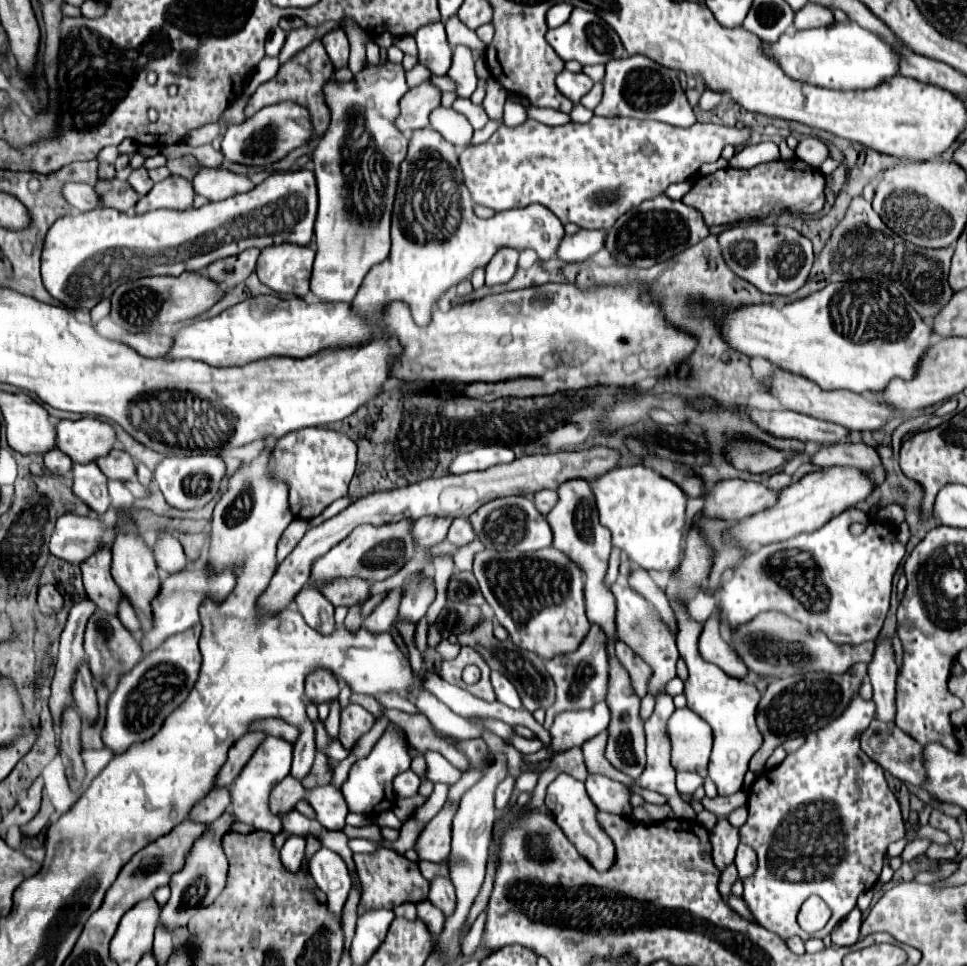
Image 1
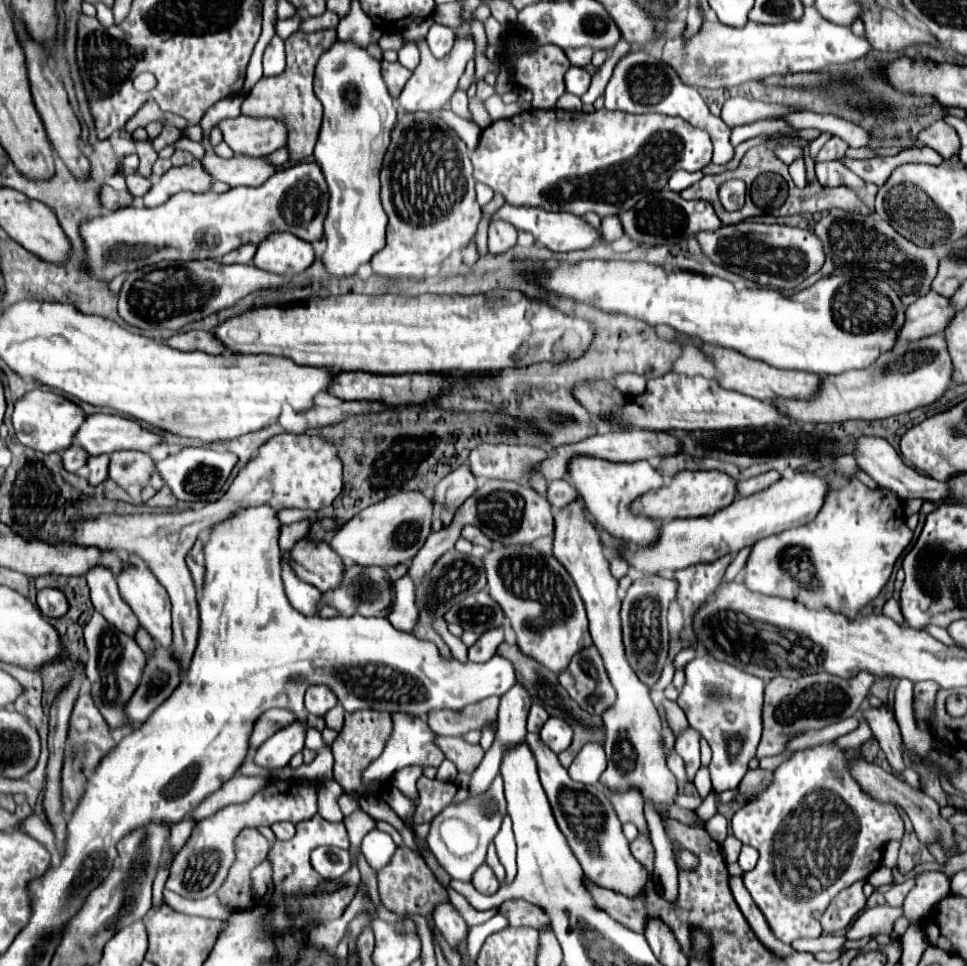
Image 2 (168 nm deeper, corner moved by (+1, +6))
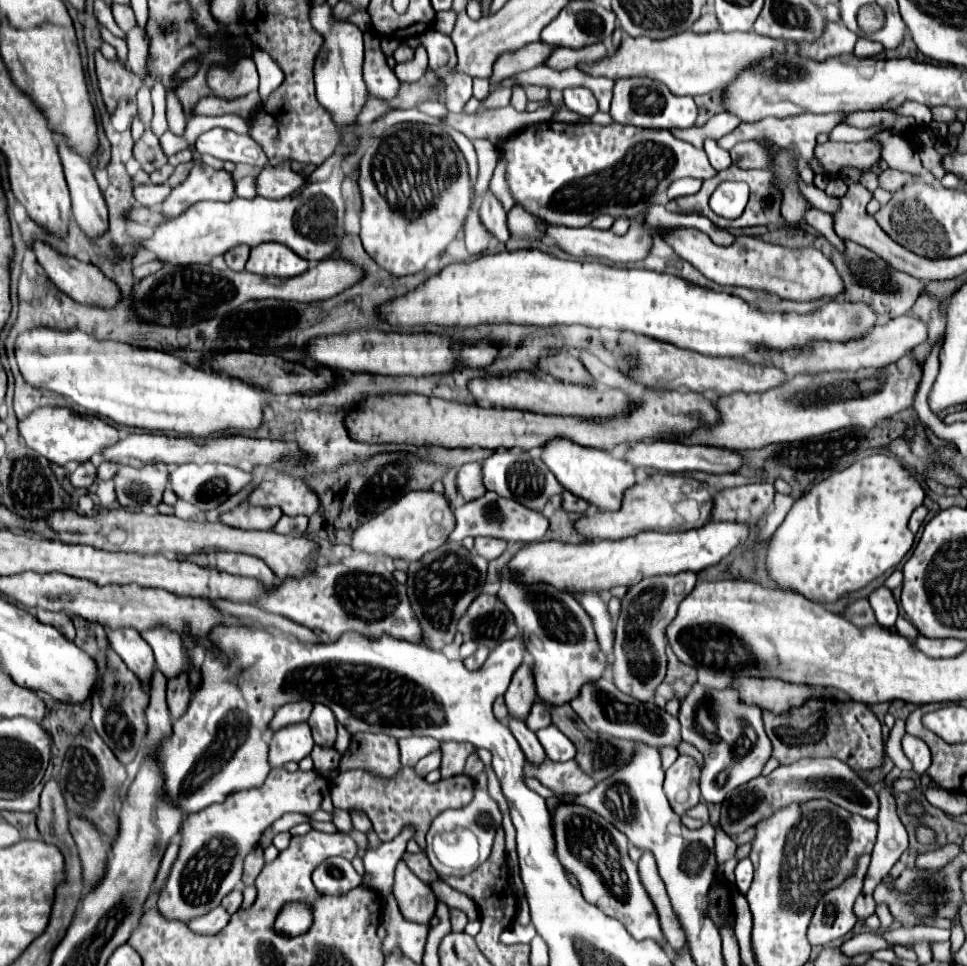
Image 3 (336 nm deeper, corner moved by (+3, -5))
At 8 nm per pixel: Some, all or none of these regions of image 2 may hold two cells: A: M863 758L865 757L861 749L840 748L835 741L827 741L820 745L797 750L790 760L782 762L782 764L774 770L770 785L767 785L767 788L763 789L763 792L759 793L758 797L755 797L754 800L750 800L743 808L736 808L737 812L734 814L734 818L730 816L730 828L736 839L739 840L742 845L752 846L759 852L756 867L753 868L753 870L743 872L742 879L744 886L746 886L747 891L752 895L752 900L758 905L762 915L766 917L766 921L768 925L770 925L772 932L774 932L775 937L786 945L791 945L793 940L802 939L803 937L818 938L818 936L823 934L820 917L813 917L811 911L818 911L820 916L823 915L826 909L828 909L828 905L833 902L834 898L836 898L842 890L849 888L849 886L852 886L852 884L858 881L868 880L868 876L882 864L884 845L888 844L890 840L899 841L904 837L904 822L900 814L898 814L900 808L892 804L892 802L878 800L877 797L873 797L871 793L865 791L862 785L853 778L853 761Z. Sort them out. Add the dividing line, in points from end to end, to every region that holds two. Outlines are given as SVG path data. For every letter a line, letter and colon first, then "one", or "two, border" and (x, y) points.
A: one

